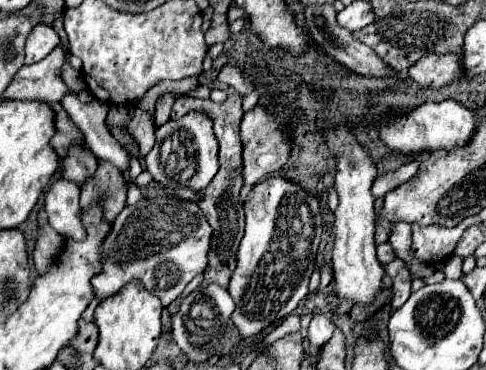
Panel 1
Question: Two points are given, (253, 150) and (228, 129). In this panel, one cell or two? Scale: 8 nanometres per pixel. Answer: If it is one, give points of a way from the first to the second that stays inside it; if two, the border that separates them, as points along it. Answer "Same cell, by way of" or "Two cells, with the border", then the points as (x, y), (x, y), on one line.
Two cells, with the border (243, 113), (243, 118), (239, 129), (239, 135), (243, 146), (243, 187), (240, 191), (240, 199), (241, 203), (244, 204)

